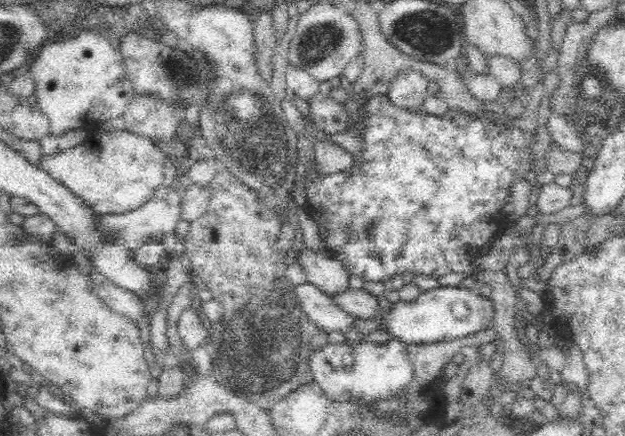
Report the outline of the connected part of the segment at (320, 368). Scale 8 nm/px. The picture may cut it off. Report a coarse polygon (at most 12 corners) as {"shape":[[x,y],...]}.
{"shape":[[400,340],[325,342],[307,368],[327,396],[387,400],[411,378]]}

